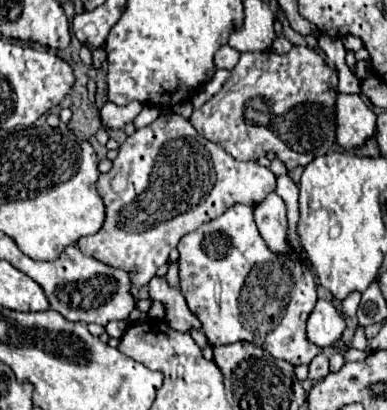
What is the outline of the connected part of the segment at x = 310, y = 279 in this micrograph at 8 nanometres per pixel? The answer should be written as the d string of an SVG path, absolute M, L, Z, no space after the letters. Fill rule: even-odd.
M233 206L219 218L199 226L197 230L185 234L179 244L179 290L183 292L189 310L201 320L203 332L211 346L233 344L233 342L253 342L257 338L257 346L265 352L273 354L273 358L281 358L291 362L293 366L309 364L319 352L319 346L313 346L305 338L305 322L317 302L317 284L309 266L303 266L295 258L273 254L253 220L251 206Z

